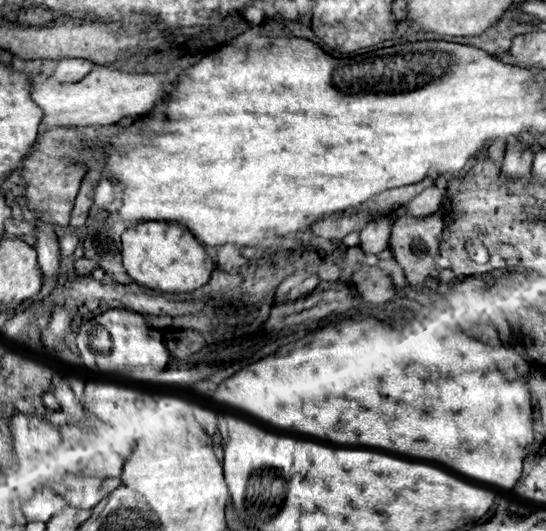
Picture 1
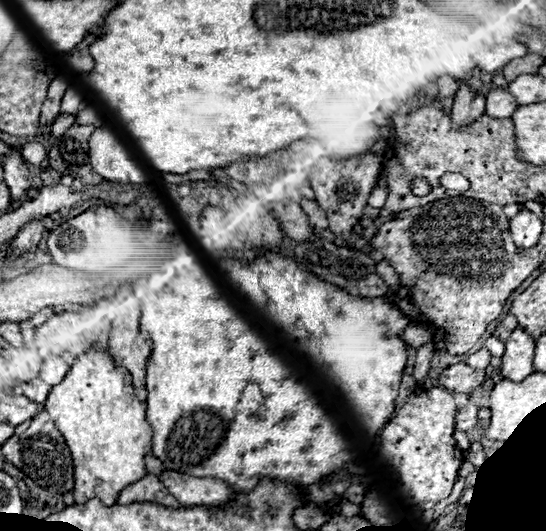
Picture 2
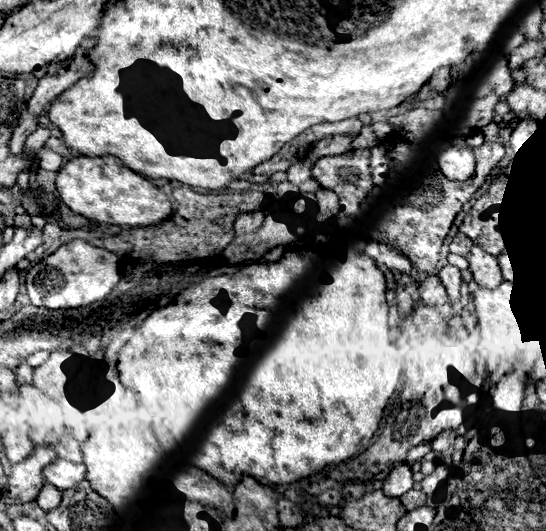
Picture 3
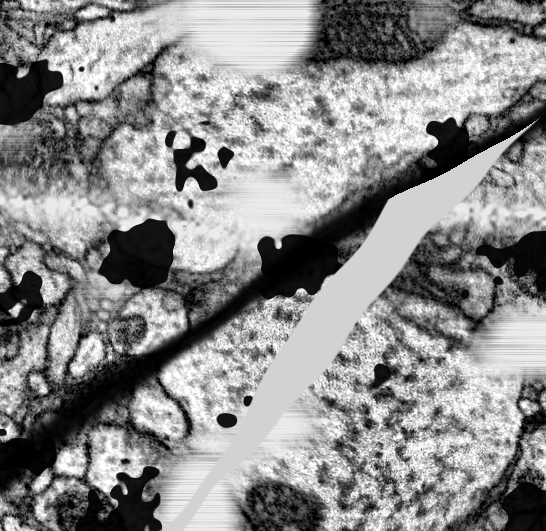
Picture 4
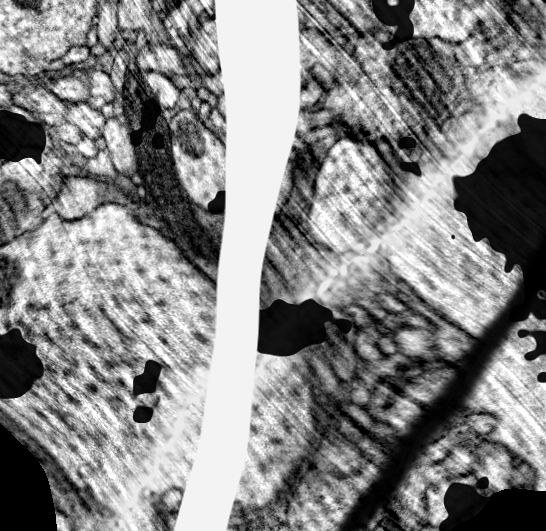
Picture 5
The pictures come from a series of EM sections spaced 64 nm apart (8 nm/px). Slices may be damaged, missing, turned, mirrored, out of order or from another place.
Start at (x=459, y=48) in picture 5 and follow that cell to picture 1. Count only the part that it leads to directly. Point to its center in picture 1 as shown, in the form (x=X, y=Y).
(x=70, y=71)

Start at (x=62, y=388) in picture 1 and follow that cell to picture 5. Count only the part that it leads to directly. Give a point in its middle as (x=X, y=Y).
(x=117, y=73)

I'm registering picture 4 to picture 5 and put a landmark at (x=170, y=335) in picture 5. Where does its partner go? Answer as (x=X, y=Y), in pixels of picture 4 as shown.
(x=278, y=335)

